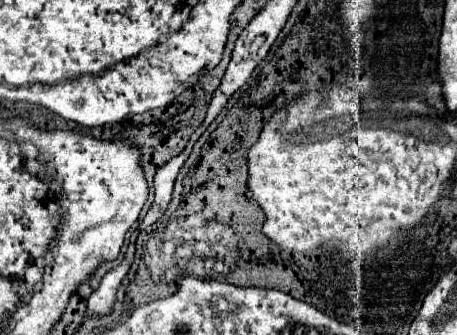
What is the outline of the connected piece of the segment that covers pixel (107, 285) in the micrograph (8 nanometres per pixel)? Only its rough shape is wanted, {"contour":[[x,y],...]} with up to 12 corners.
{"contour":[[134,244],[124,260],[104,274],[88,298],[88,314],[112,310],[118,284],[134,260]]}

